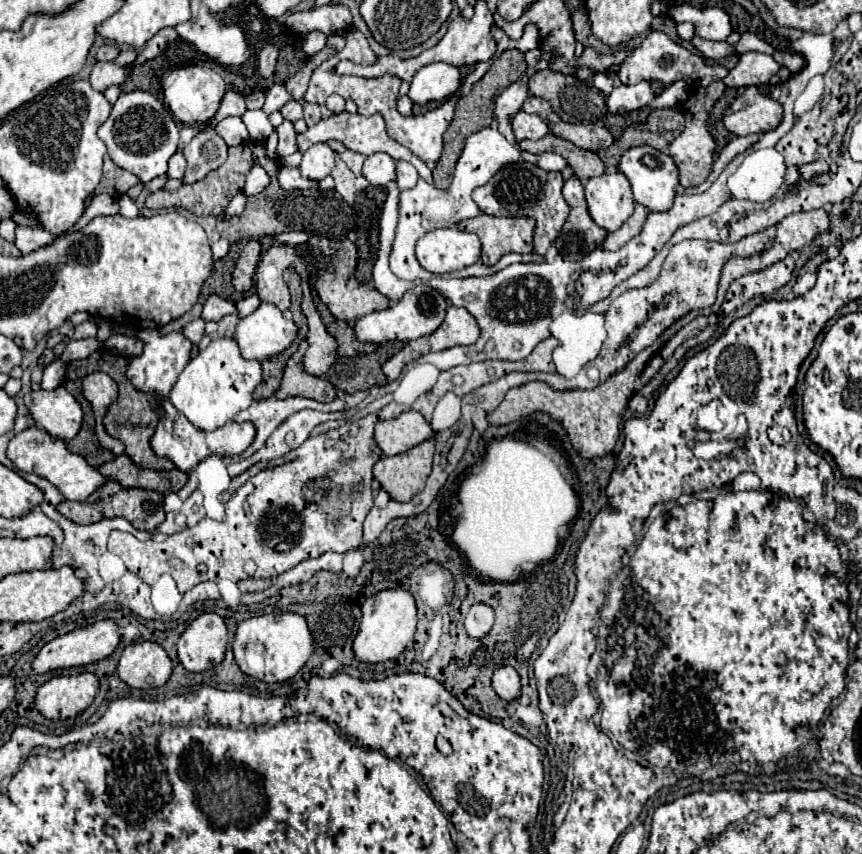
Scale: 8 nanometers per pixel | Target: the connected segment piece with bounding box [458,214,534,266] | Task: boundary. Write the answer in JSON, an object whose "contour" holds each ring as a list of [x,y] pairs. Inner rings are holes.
{"contour":[[[480,214],[476,218],[462,220],[458,224],[460,230],[474,232],[482,242],[482,262],[486,266],[496,264],[504,254],[532,252],[532,218],[496,218],[488,214]]]}

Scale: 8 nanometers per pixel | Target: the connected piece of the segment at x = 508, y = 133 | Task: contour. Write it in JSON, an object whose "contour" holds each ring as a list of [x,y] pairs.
{"contour":[[[535,69],[528,70],[522,78],[518,78],[512,86],[508,86],[502,96],[496,98],[496,120],[498,120],[498,130],[506,136],[506,140],[512,140],[512,144],[518,144],[516,138],[512,136],[512,130],[508,126],[508,120],[522,108],[524,100],[528,98],[528,79],[535,72]]]}

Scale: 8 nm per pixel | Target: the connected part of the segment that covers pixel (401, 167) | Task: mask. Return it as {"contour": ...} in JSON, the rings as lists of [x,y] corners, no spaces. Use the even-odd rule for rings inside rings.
{"contour":[[[396,160],[396,184],[404,190],[404,188],[412,188],[418,182],[418,172],[412,164]]]}

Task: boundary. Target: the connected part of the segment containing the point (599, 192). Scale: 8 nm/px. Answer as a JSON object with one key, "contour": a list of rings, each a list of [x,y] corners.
{"contour":[[[620,172],[590,178],[584,190],[592,220],[608,232],[620,228],[624,220],[634,212],[636,204],[628,178]]]}

